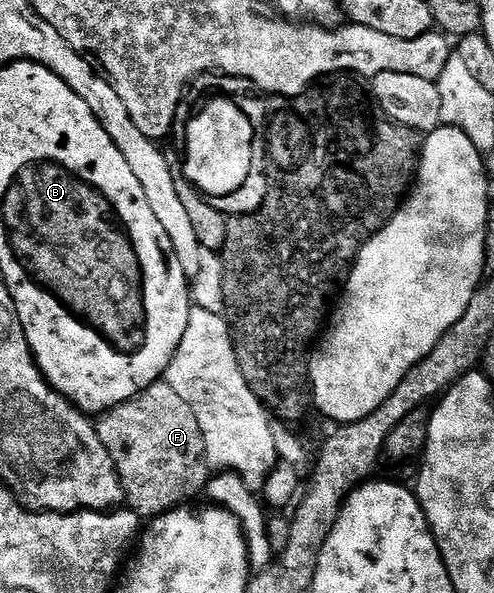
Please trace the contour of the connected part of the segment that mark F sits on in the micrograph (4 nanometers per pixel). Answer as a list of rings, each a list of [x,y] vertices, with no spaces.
[[[164,380],[153,382],[148,389],[140,392],[132,400],[128,400],[124,404],[114,406],[105,414],[101,415],[96,422],[98,435],[100,436],[100,444],[104,444],[104,448],[108,448],[108,456],[112,456],[114,467],[118,473],[118,479],[122,485],[124,502],[129,509],[133,510],[142,520],[153,520],[160,514],[166,514],[169,510],[176,510],[180,506],[187,505],[197,494],[201,495],[205,491],[208,479],[211,477],[212,471],[206,464],[206,441],[200,432],[200,420],[196,420],[196,412],[192,412],[192,408],[188,408],[188,404],[184,404],[184,399],[173,390]]]

